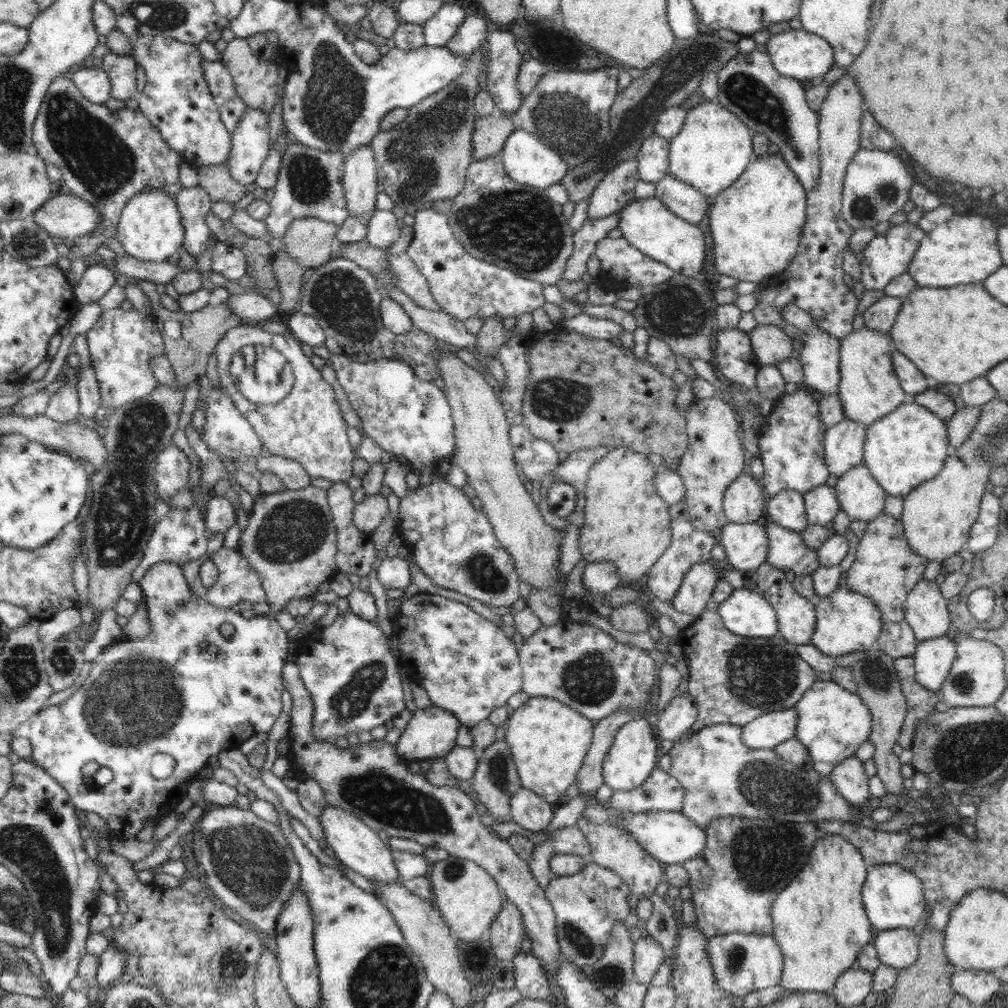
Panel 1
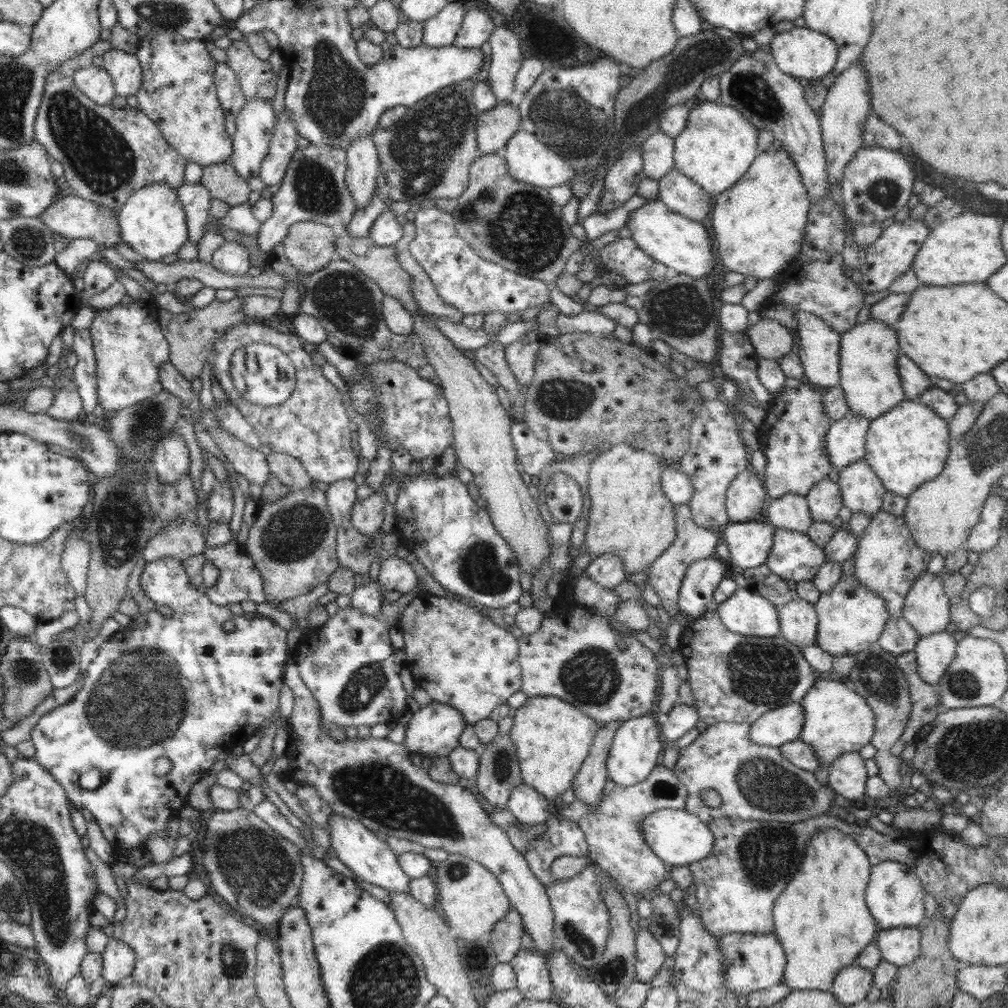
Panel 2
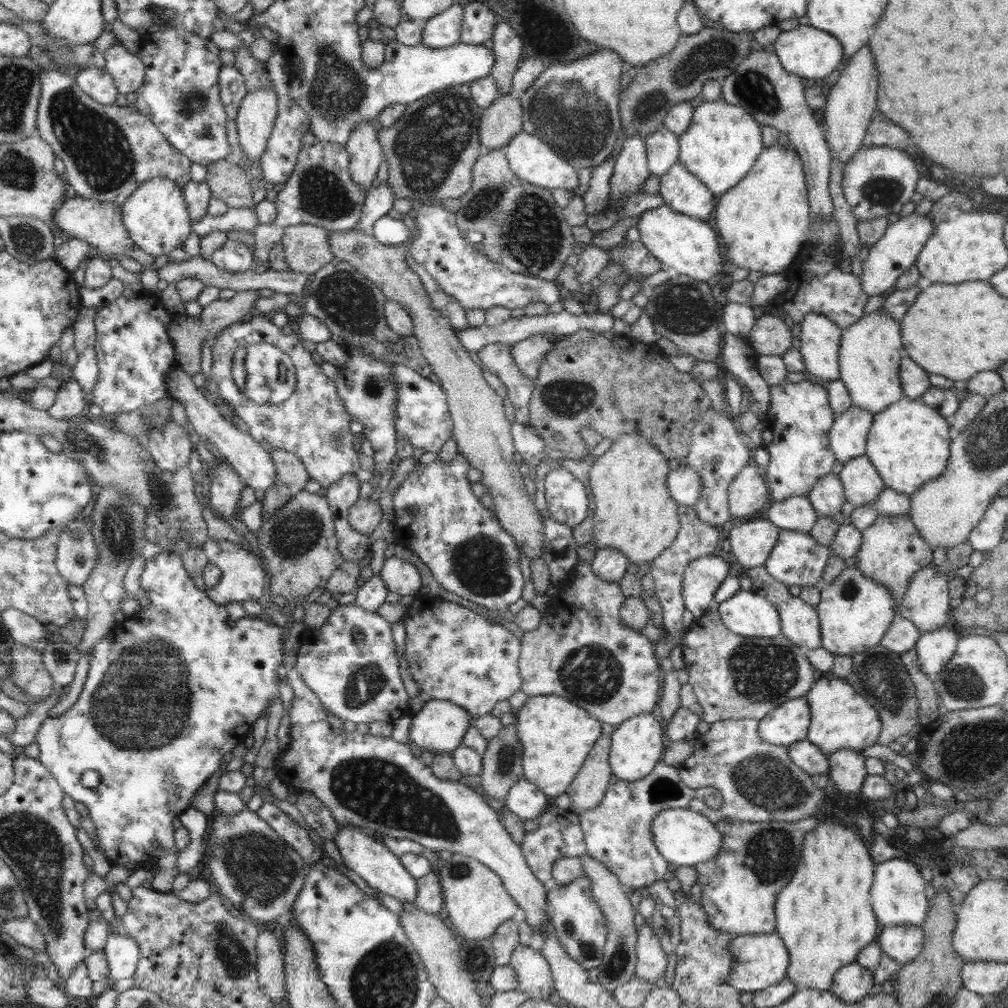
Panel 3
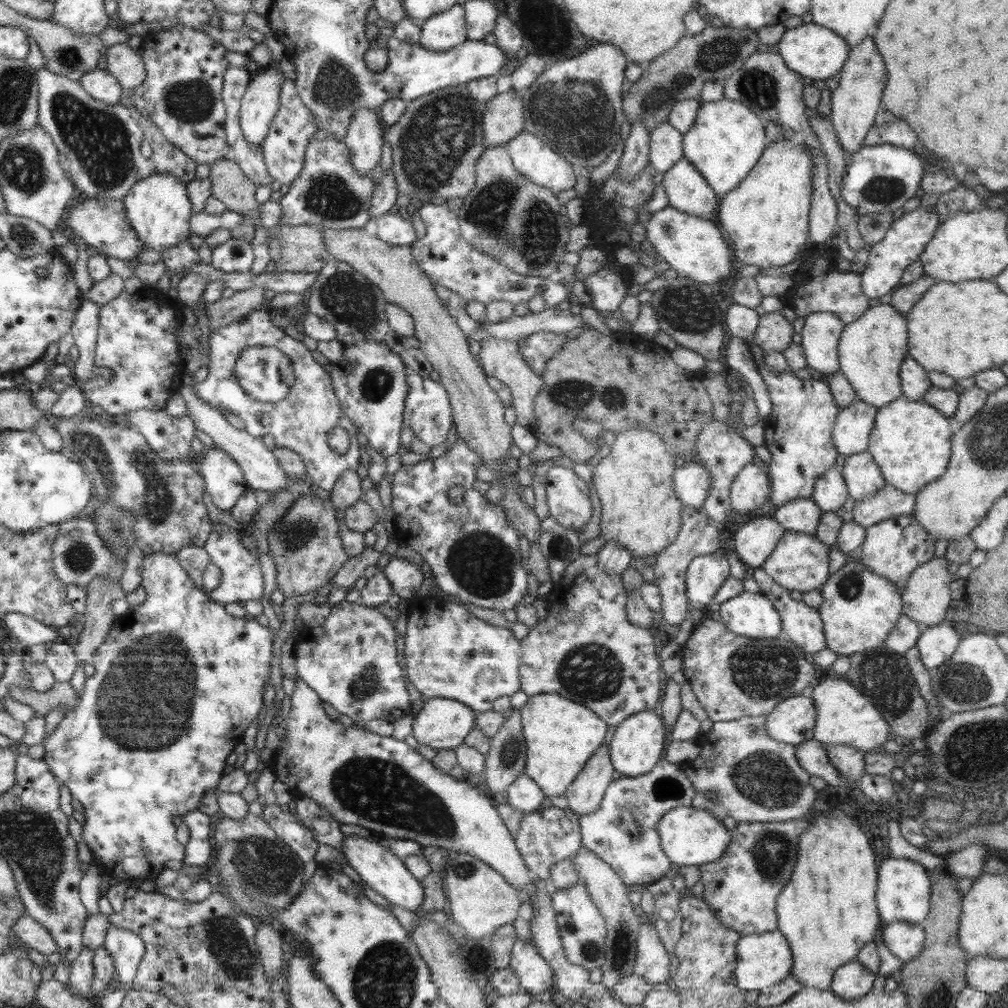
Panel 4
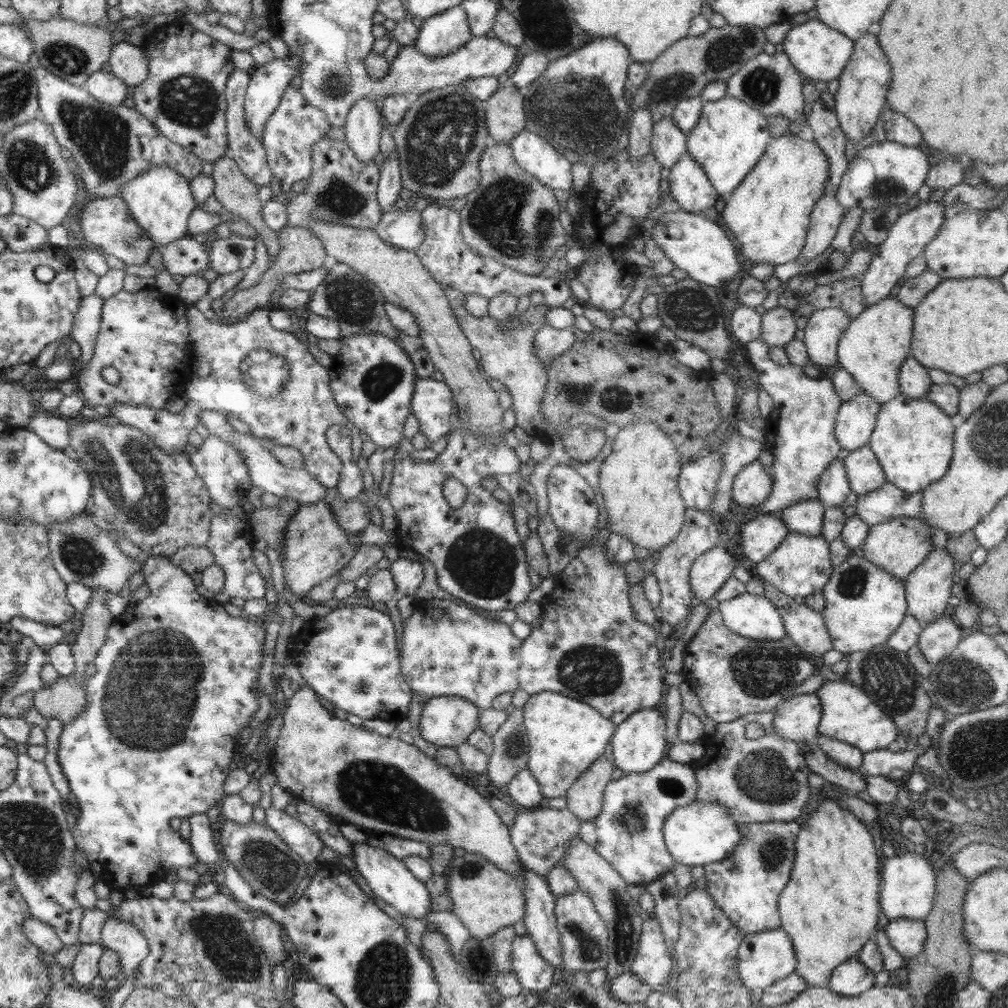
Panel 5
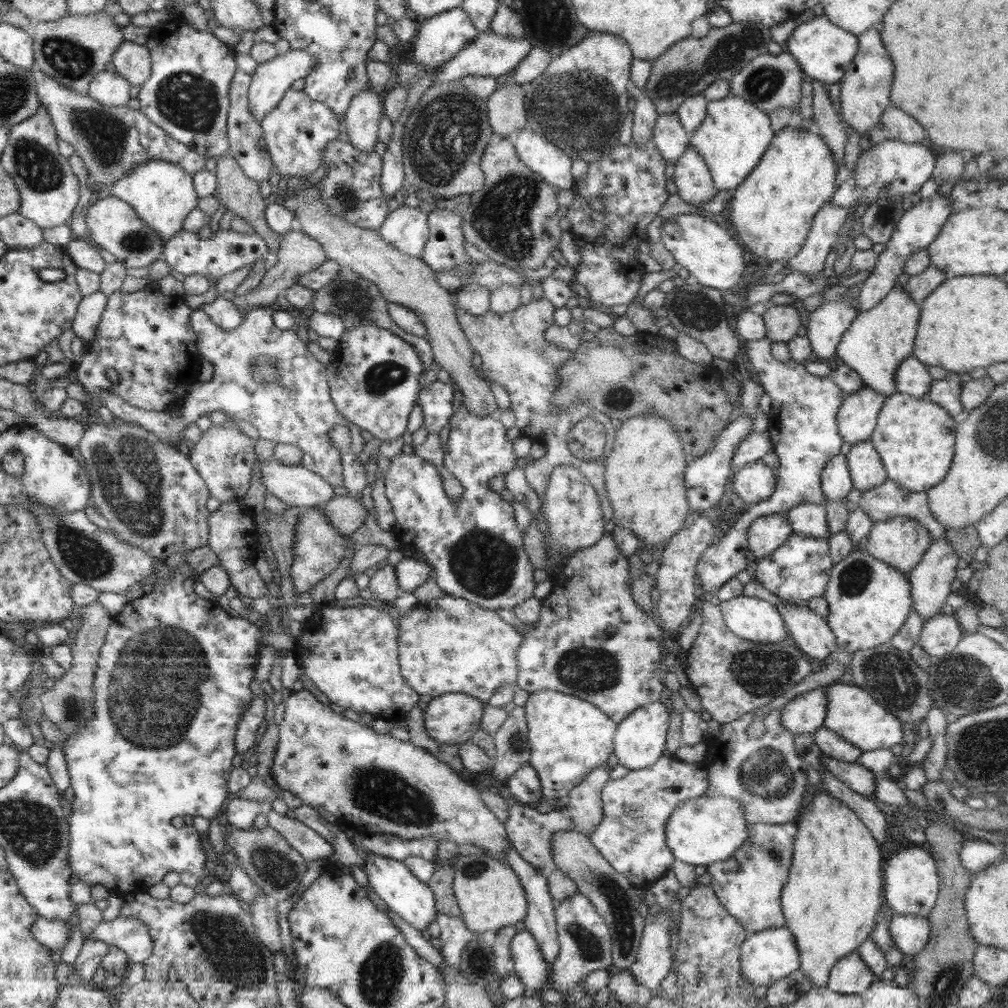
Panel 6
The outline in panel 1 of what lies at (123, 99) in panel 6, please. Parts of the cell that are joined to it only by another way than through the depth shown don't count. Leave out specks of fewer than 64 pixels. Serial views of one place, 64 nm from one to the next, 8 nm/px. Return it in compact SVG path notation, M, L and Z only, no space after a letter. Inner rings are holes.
M96 66L77 67L72 70L72 82L80 90L82 96L94 104L104 105L110 98L111 82L104 69Z

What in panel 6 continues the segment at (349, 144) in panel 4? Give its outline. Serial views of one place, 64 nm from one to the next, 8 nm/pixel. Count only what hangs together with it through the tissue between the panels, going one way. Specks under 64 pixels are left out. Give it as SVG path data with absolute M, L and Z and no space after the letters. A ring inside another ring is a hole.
M368 89L358 91L345 112L349 144L359 152L374 152L383 114L382 93Z

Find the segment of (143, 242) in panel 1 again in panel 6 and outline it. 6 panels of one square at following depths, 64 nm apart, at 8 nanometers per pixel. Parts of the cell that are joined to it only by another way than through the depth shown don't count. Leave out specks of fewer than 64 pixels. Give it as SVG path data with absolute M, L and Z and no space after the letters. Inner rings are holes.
M166 160L144 161L112 186L105 186L100 193L101 196L116 196L130 204L138 217L148 227L156 229L165 240L182 231L186 215L197 207L199 198L196 194L193 176L188 175L178 164Z

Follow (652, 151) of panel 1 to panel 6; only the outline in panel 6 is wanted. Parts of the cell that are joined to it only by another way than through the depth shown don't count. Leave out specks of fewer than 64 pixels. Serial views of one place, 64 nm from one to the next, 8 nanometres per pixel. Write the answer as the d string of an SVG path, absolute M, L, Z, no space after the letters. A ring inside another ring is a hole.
M676 111L659 116L655 123L652 140L668 164L676 163L690 146L690 134L682 127Z

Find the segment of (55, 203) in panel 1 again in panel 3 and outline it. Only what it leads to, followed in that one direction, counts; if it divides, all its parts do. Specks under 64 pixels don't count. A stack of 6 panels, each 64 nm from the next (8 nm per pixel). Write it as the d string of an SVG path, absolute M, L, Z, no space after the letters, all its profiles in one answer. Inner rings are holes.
M71 195L54 212L52 228L55 229L57 234L82 240L94 249L94 253L99 255L125 256L132 248L135 248L135 243L130 239L130 235L126 231L126 225L122 223L122 211L120 211L120 208L121 206L118 203L107 203L106 201Z

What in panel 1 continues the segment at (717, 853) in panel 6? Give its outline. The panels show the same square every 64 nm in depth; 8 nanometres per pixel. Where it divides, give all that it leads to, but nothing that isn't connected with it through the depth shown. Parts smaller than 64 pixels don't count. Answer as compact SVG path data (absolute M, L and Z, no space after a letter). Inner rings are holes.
M624 812L620 814L618 823L622 829L630 831L642 849L664 864L682 865L686 860L698 858L706 848L706 831L681 812Z

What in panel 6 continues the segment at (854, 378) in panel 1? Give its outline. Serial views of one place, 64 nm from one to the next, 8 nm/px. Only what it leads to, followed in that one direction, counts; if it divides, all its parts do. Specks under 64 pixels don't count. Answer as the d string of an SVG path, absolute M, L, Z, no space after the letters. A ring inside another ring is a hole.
M894 287L874 308L858 313L842 335L836 356L840 356L842 362L858 372L864 386L888 398L897 393L894 373L898 365L914 349L918 320L920 320L920 304L902 287Z

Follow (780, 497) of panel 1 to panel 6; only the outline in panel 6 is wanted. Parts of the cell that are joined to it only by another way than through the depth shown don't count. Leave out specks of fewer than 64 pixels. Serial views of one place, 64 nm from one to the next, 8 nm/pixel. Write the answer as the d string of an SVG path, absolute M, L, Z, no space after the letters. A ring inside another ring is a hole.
M806 502L790 508L785 513L786 518L792 525L794 533L809 537L828 538L828 517L824 505Z

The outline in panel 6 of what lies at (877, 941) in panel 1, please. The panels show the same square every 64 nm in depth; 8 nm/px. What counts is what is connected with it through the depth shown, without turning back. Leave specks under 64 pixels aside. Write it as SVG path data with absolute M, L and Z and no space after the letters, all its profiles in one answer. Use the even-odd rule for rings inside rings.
M894 913L890 920L892 941L902 954L918 954L930 938L930 921L920 915Z

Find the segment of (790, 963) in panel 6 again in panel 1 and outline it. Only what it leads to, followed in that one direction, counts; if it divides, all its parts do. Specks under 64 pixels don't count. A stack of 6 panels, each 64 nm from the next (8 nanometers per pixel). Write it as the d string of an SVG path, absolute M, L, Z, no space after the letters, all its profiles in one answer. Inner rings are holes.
M731 932L708 939L706 951L710 955L716 983L734 997L746 996L752 991L778 985L782 978L784 957L782 949L771 935Z

